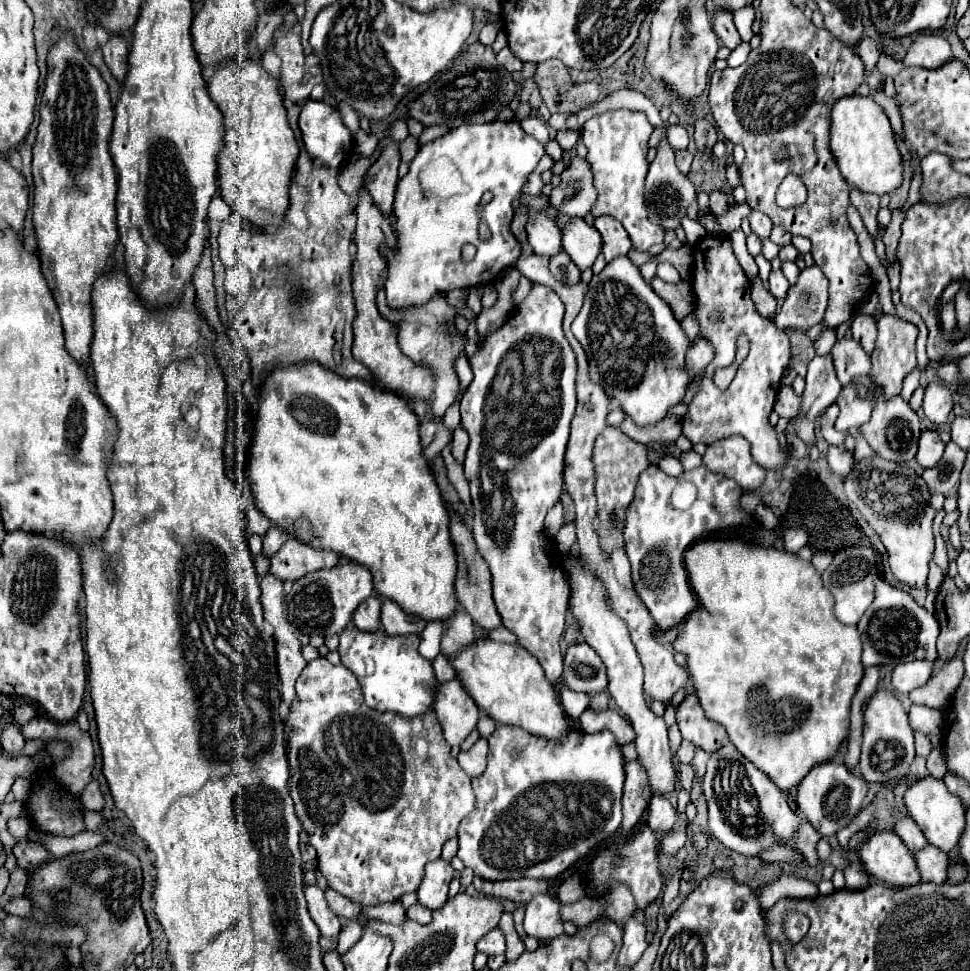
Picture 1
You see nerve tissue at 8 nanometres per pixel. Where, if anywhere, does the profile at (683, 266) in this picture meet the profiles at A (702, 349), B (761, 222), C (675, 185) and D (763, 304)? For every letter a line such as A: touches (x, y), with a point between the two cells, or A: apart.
A: apart
B: apart
C: apart
D: apart

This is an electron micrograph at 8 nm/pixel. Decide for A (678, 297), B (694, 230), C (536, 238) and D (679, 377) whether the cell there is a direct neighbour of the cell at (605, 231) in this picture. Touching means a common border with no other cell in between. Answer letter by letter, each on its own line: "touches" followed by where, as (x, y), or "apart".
A: apart
B: apart
C: apart
D: touches (617, 256)

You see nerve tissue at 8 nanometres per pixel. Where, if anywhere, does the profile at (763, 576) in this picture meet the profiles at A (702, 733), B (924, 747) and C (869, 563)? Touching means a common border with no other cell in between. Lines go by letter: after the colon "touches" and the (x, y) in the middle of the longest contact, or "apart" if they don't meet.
A: touches (707, 716)
B: apart
C: touches (833, 604)

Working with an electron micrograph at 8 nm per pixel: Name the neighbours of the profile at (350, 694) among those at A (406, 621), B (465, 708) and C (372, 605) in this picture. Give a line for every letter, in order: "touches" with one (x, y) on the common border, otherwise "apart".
A: apart
B: touches (441, 727)
C: apart

